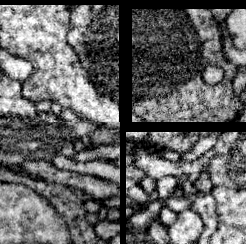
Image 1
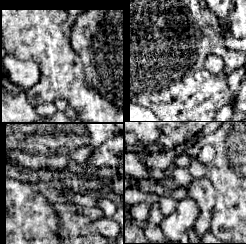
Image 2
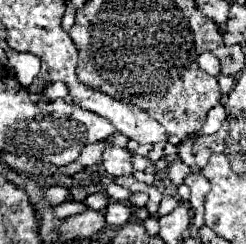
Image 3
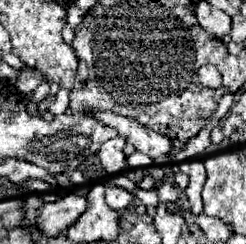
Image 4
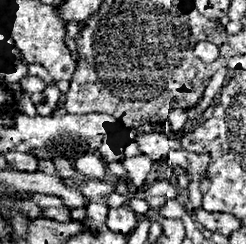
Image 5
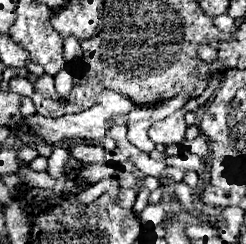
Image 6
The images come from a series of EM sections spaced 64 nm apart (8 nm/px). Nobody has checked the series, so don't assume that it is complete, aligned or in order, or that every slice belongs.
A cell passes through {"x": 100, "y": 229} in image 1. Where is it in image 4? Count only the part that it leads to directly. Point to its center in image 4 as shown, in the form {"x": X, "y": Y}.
{"x": 54, "y": 218}

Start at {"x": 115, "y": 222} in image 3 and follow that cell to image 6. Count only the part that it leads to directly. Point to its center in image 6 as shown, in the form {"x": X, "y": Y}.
{"x": 127, "y": 198}

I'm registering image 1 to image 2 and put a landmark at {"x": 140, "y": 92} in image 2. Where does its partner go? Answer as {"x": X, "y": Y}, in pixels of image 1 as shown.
{"x": 142, "y": 101}

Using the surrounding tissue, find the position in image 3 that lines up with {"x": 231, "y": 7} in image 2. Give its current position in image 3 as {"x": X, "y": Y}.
{"x": 225, "y": 8}

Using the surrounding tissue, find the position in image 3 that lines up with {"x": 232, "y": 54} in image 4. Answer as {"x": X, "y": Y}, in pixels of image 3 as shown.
{"x": 230, "y": 42}

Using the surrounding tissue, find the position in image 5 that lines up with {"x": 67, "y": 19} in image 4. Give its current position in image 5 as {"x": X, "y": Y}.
{"x": 66, "y": 20}

